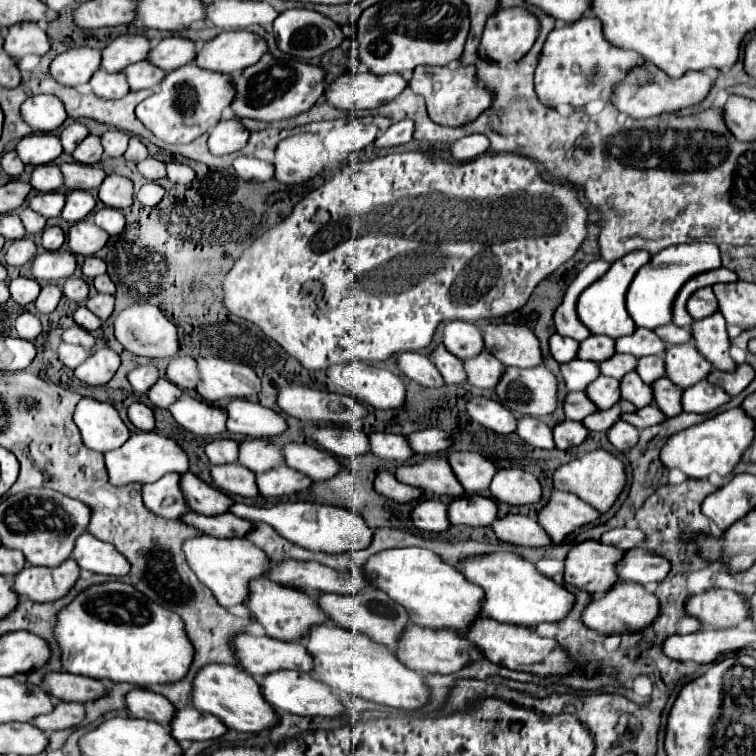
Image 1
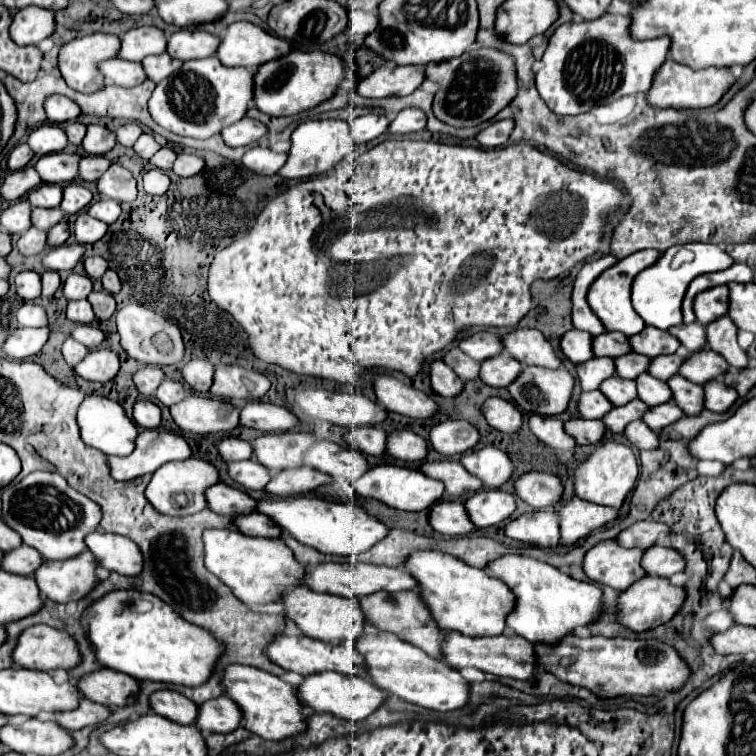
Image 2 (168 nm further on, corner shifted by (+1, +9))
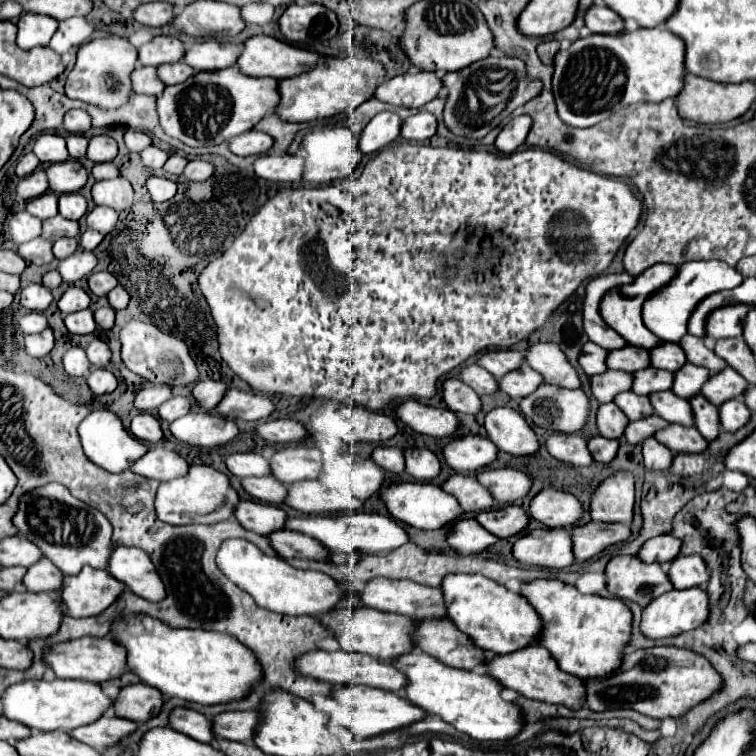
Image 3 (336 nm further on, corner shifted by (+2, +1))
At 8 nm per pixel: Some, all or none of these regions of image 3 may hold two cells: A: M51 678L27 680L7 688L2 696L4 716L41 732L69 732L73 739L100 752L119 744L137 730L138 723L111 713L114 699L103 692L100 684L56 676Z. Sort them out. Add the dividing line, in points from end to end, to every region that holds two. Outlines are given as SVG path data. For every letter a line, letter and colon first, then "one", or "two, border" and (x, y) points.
A: two, border (110, 712), (106, 712), (91, 723), (79, 725), (68, 731)

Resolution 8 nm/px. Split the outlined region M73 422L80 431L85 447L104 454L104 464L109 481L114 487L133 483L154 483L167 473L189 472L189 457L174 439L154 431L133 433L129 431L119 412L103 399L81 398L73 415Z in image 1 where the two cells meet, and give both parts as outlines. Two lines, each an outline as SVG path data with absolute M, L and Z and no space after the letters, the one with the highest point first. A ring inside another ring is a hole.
M81 398L73 422L85 447L101 454L119 449L132 435L115 407L103 399Z
M154 431L133 433L119 449L104 454L104 464L109 481L114 487L128 486L133 483L146 485L154 483L167 473L189 472L189 457L174 439L164 437Z

